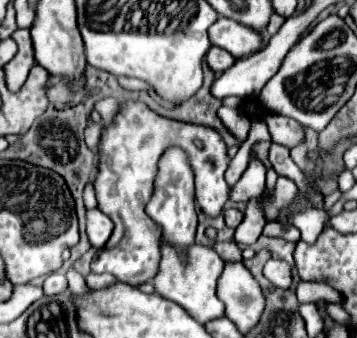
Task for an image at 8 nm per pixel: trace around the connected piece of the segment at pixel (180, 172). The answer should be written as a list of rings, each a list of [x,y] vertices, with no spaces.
[[[170,148],[164,152],[160,164],[158,164],[158,176],[154,182],[154,194],[150,202],[146,204],[146,214],[162,228],[162,244],[172,246],[182,262],[186,264],[186,250],[194,246],[196,238],[196,224],[198,216],[194,210],[194,176],[190,170],[190,164],[186,160],[186,154],[180,148]]]

